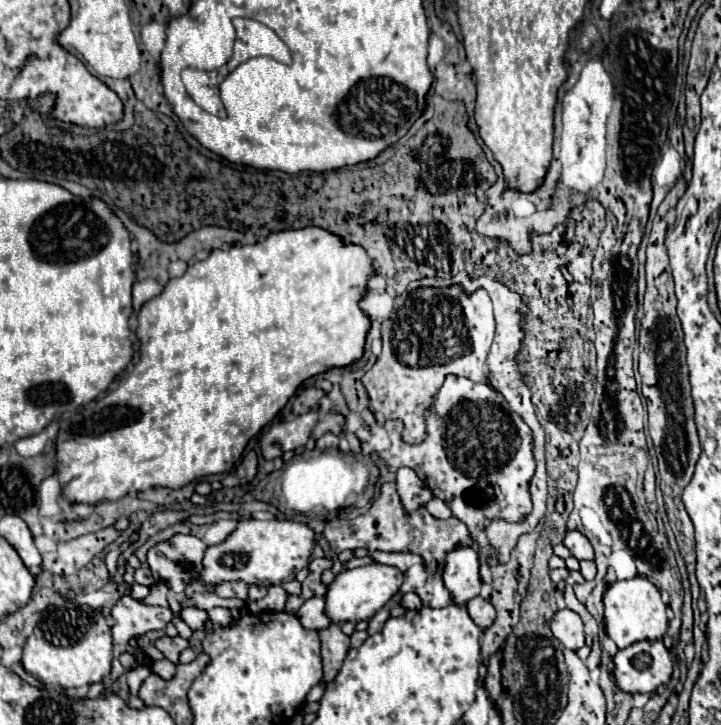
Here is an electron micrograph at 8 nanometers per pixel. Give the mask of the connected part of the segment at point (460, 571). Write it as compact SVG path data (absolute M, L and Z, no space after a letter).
M474 548L450 552L448 566L444 568L444 584L456 604L466 604L478 596L482 582L478 576L478 552Z

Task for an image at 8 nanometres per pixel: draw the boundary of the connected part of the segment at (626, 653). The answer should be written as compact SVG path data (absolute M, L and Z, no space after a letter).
M642 640L614 656L614 678L624 692L654 692L668 684L672 658L662 640Z

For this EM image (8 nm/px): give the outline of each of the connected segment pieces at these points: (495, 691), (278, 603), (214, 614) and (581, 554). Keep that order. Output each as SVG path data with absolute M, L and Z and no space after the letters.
M490 660L486 668L488 668L488 676L486 676L486 686L488 686L488 694L490 694L490 698L492 698L492 700L496 700L496 698L498 698L498 694L502 692L498 660Z
M270 586L268 594L262 600L256 600L256 602L250 604L250 610L254 614L260 614L260 612L282 612L286 600L288 600L288 592L282 586Z
M212 608L208 610L208 618L212 624L222 624L222 626L230 626L234 622L232 612L228 608Z
M578 530L566 534L564 546L566 546L566 548L572 552L572 556L578 558L578 560L594 560L594 550L592 550L588 538L582 536Z

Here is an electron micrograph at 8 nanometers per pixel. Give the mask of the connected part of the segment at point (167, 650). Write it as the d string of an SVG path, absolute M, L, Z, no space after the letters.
M164 636L164 638L158 638L154 646L156 646L170 662L178 664L178 656L180 656L180 652L182 652L184 648L188 648L188 640L180 638L180 636L174 636L174 638Z

